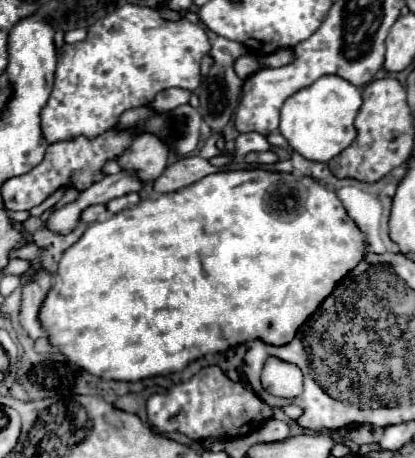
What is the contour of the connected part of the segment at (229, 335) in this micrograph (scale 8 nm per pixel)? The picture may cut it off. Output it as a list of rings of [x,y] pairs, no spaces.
[[[264,168],[228,170],[228,172],[208,174],[208,176],[196,180],[194,184],[190,184],[178,192],[162,194],[156,200],[144,200],[144,202],[130,206],[118,214],[112,214],[108,220],[100,220],[100,222],[94,222],[92,226],[88,226],[86,232],[80,236],[80,240],[62,254],[62,260],[58,264],[58,274],[54,276],[54,288],[50,290],[50,294],[46,296],[46,302],[42,306],[42,326],[46,326],[50,342],[54,346],[58,346],[58,350],[68,360],[72,360],[74,364],[78,364],[86,372],[100,376],[100,378],[106,378],[106,380],[128,380],[128,382],[178,372],[204,354],[226,352],[228,348],[234,348],[238,344],[250,344],[256,338],[266,342],[266,344],[272,344],[272,346],[290,344],[296,336],[296,330],[334,292],[336,284],[366,258],[368,238],[366,238],[366,232],[362,232],[356,226],[356,222],[348,216],[336,190],[326,188],[320,182],[310,184],[306,210],[300,216],[296,216],[292,222],[282,222],[276,216],[272,216],[264,208],[264,194],[270,186],[272,174],[274,172],[264,170]]]

